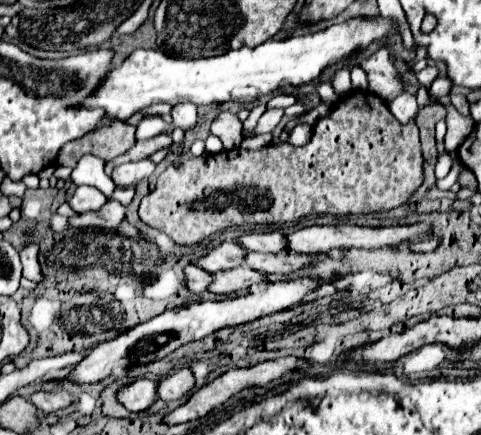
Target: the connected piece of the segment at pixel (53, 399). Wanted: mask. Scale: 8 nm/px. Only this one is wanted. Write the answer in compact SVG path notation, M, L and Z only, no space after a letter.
M60 388L56 390L38 390L30 396L30 402L42 412L56 412L72 404L72 396Z

